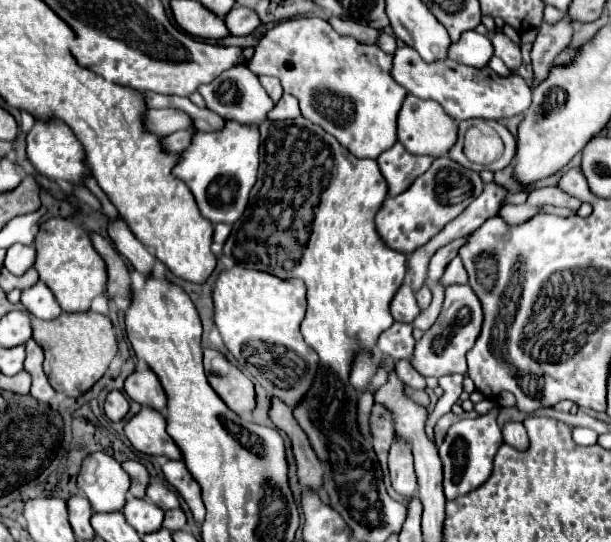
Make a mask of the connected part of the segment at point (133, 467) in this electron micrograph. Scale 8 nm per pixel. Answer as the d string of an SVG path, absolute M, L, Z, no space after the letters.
M124 461L122 469L130 475L130 481L132 481L130 495L132 497L144 497L148 481L150 481L150 473L146 471L146 467L142 463L138 463L138 461Z

